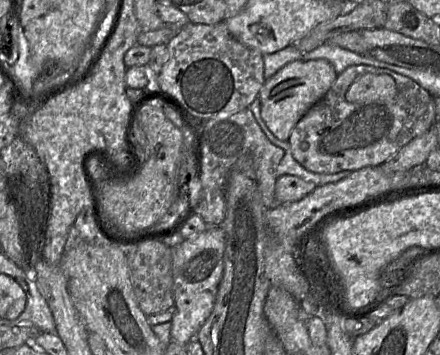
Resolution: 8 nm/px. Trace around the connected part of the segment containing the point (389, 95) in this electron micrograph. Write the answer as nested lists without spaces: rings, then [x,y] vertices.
[[[365,74],[356,79],[345,93],[350,103],[375,102],[376,100],[393,100],[397,88],[392,77],[385,74]]]

